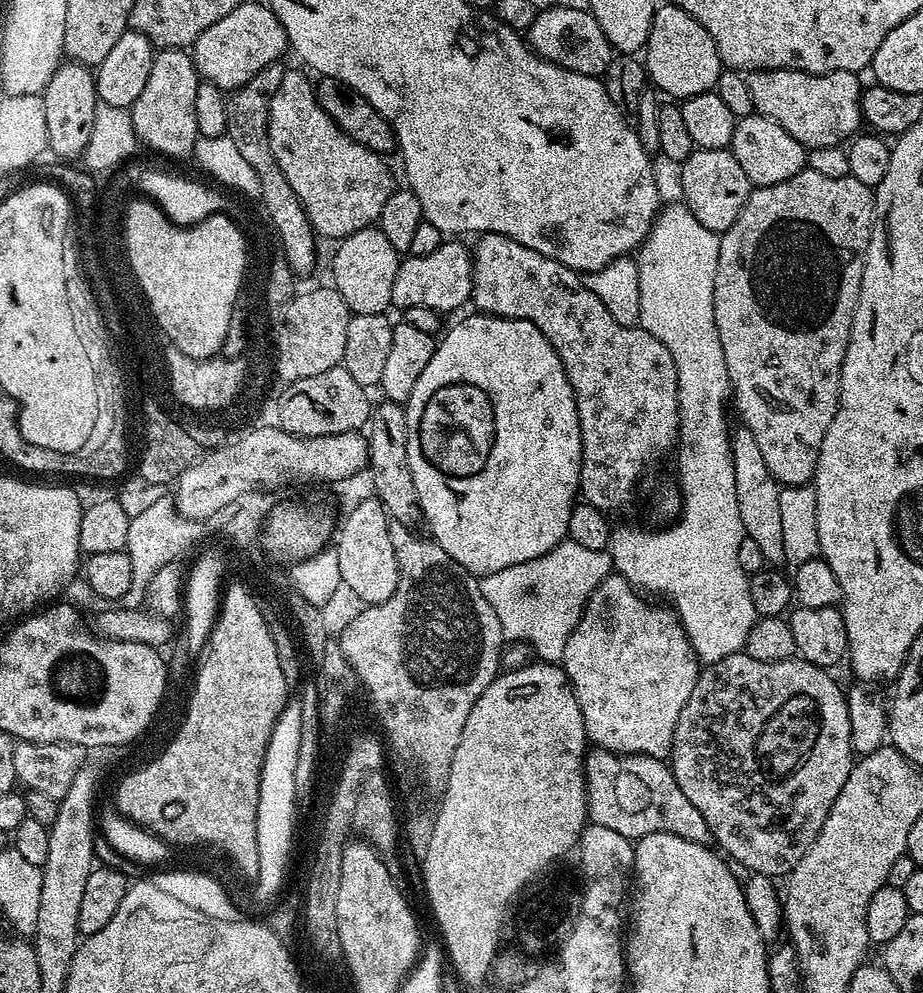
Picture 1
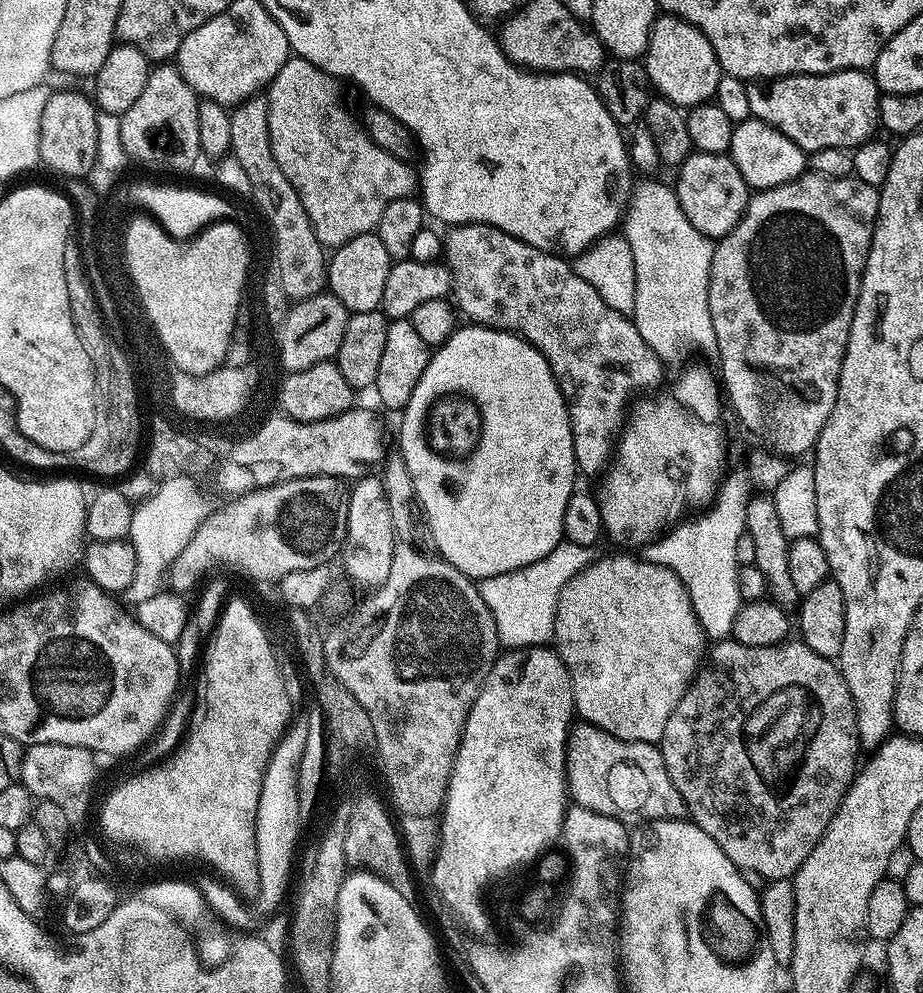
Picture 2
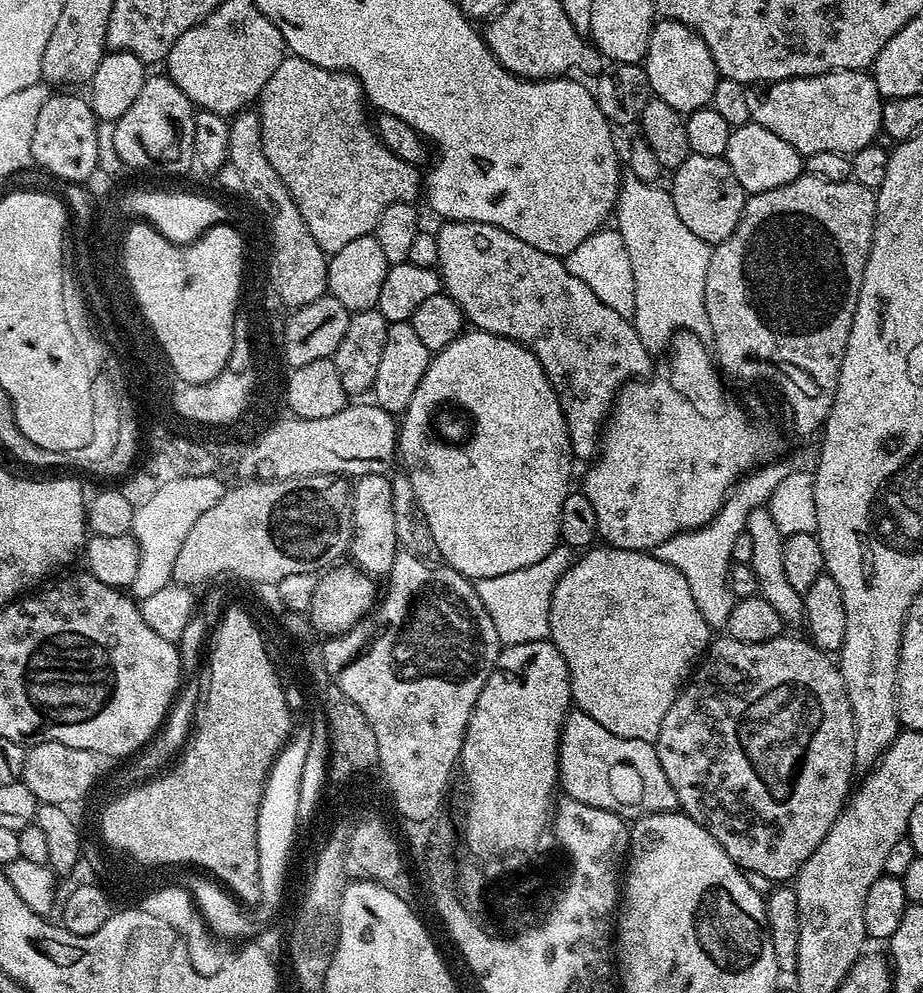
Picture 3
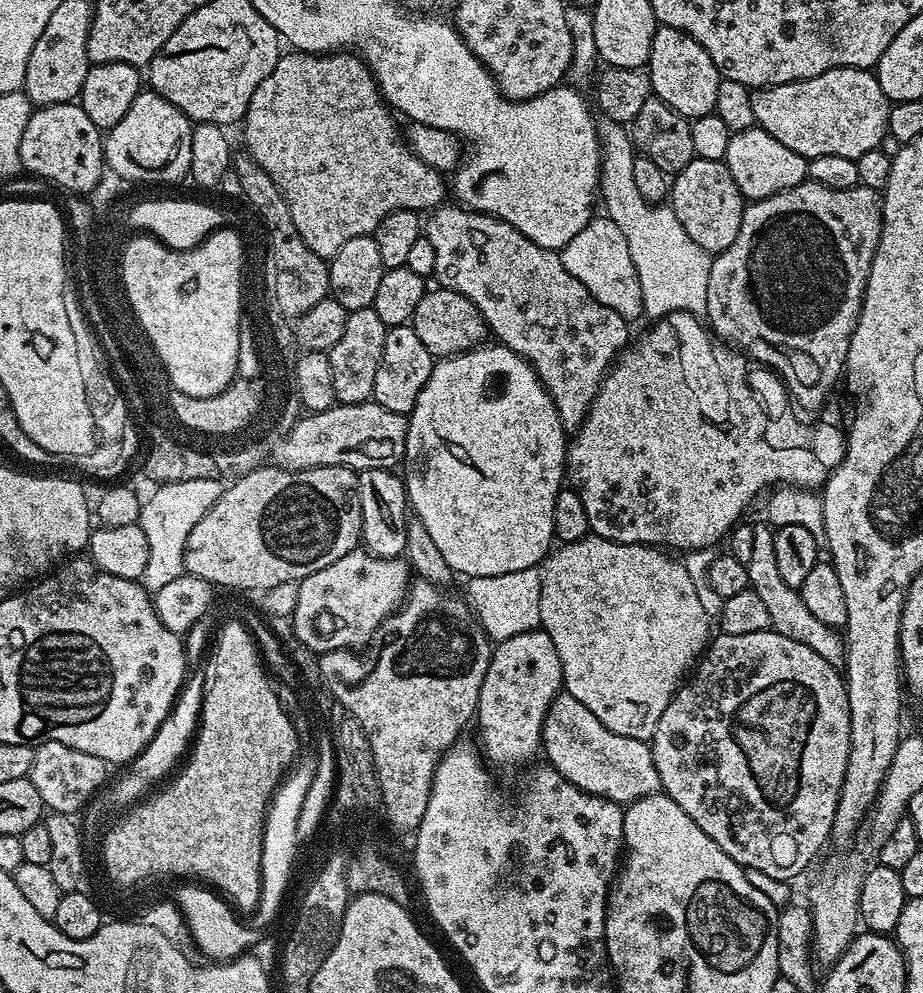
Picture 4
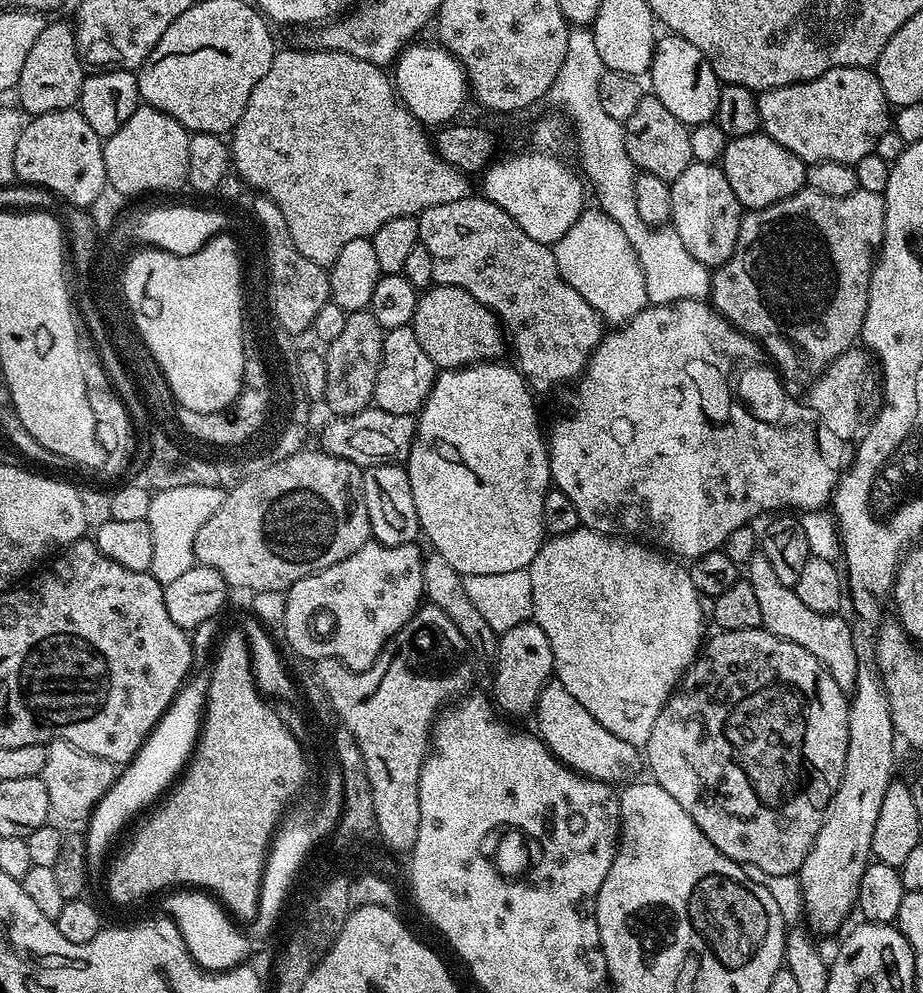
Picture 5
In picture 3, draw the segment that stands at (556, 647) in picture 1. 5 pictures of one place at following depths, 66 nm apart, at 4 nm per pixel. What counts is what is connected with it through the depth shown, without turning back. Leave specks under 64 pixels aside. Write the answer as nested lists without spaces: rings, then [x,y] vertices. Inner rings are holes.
[[[557,546],[545,560],[534,562],[534,566],[526,566],[510,574],[498,574],[498,578],[482,578],[475,581],[478,598],[486,614],[490,614],[494,630],[498,630],[501,645],[549,639],[548,623],[554,586],[560,581],[564,571],[572,565],[573,559],[573,549]]]

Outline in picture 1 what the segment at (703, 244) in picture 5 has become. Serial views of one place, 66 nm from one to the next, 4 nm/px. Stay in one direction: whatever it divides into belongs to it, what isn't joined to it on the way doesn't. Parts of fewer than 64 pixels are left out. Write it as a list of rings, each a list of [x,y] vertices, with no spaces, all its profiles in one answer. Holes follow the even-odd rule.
[[[696,148],[679,168],[683,203],[692,211],[694,218],[702,222],[702,226],[723,234],[739,218],[754,187],[746,178],[742,166],[738,166],[738,158],[734,158],[728,148]]]

